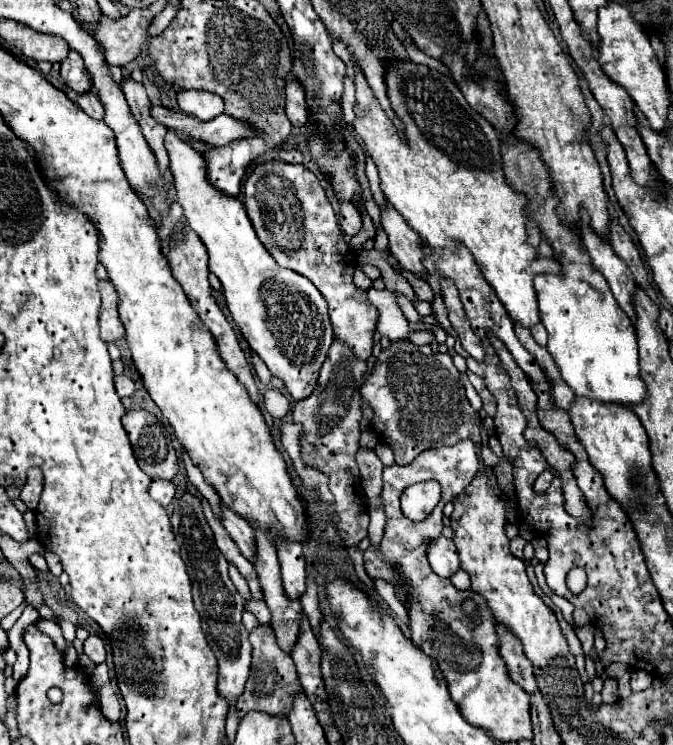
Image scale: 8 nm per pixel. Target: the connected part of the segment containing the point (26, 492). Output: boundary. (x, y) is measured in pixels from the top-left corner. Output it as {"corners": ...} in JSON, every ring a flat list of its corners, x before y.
{"corners":[[31,468,27,472,27,482,21,488,21,500,27,504,29,510,35,510,39,504,39,496,43,490,43,474,39,468]]}

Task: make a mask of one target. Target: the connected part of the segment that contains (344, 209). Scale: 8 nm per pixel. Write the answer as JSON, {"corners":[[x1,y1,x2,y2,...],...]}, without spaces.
{"corners":[[339,202,339,224,347,236,355,236,356,228,362,227,362,217,357,206,351,202]]}

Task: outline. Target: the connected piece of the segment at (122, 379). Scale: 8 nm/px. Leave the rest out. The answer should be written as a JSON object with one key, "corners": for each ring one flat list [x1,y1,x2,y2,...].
{"corners":[[125,374,115,376,115,388,117,388,117,394,119,394,121,398,131,396,131,394,135,392,135,384,133,384,133,380,131,380,129,376,125,376]]}

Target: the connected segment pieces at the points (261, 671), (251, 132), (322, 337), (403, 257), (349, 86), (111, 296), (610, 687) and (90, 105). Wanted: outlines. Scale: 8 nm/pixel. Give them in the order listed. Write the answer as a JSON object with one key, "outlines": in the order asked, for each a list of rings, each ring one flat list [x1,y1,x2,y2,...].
{"outlines":[[[257,626,249,634,249,640,253,646,253,664,251,664,251,674,245,684,245,690,237,700,237,714,239,714,239,718,243,718,245,712,259,710,259,712,275,714,275,716,283,716,283,714,287,716,293,708,293,698,297,696,297,692,301,688,295,664,293,664,291,656,285,654,277,646,275,634,269,626]],[[153,108,153,114,169,130,179,130,191,138,209,142,213,146,225,146,233,140,253,138,259,134,255,132,255,128,251,128,251,124,235,120,229,114,219,114,209,122,199,122,193,116,187,116,183,112,173,112,169,108]],[[169,132,165,136,165,148,169,152,171,164,169,170,173,174,175,190,177,190,177,202,183,208,183,216,187,224,197,232,201,242,205,244,209,252,209,270,221,280,223,294,227,308,231,312,231,318,235,326,241,330,243,338,249,342,249,346,259,354,259,358,267,364,269,372,285,382,287,392,293,400,303,400,311,396,311,392,317,386,319,368,325,362,327,350,333,342,333,328,327,314,327,302,323,294,301,274,281,268,273,256,265,250,265,246,259,242,253,224,245,212,245,206,237,196,229,196,215,188,207,178,207,162,203,160,203,154,193,150,187,142,177,138,177,134]],[[387,202,385,208,381,208,381,228,389,236,389,252,399,260,399,264,413,274,425,278,425,268,421,264,423,250,419,246,421,238,411,226,405,222,405,218]],[[343,78,343,96,341,96,341,108,343,108,343,116,345,120,355,120,355,112,353,112,353,104,355,104,355,84,351,78]],[[99,280,99,292,101,292,101,312,99,312,101,338,105,342,115,342,125,334,123,324,117,316,117,292,113,284,107,280]],[[607,678,601,690,602,701,605,704,613,704,617,700,617,680,615,678]],[[89,92,89,94,81,94,81,96,77,98,77,104,79,104,79,108,81,108,85,114,89,114,91,118,95,118,95,120,103,120,105,108,103,108,103,104,99,102,99,98,97,98,93,92]]]}

